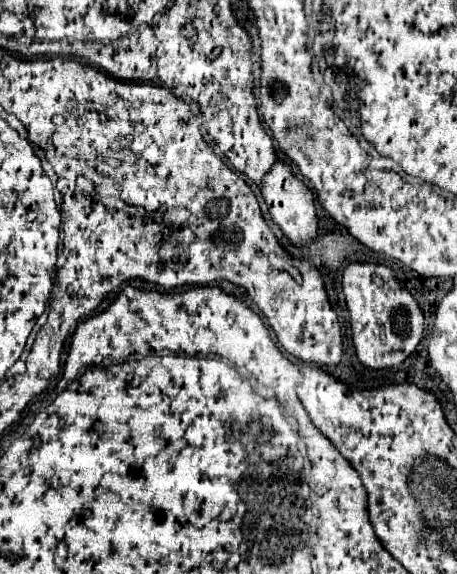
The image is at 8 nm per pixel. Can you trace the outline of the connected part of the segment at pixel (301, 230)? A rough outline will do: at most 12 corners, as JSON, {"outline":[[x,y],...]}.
{"outline":[[280,158],[260,192],[294,246],[316,238],[312,190]]}

